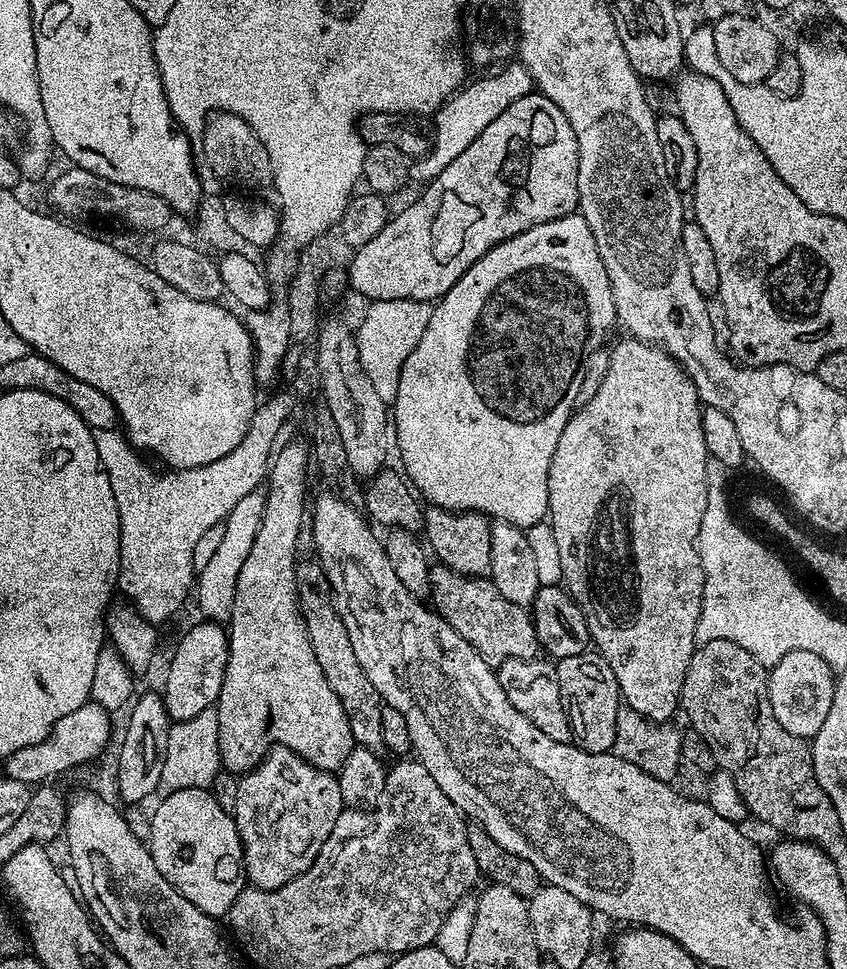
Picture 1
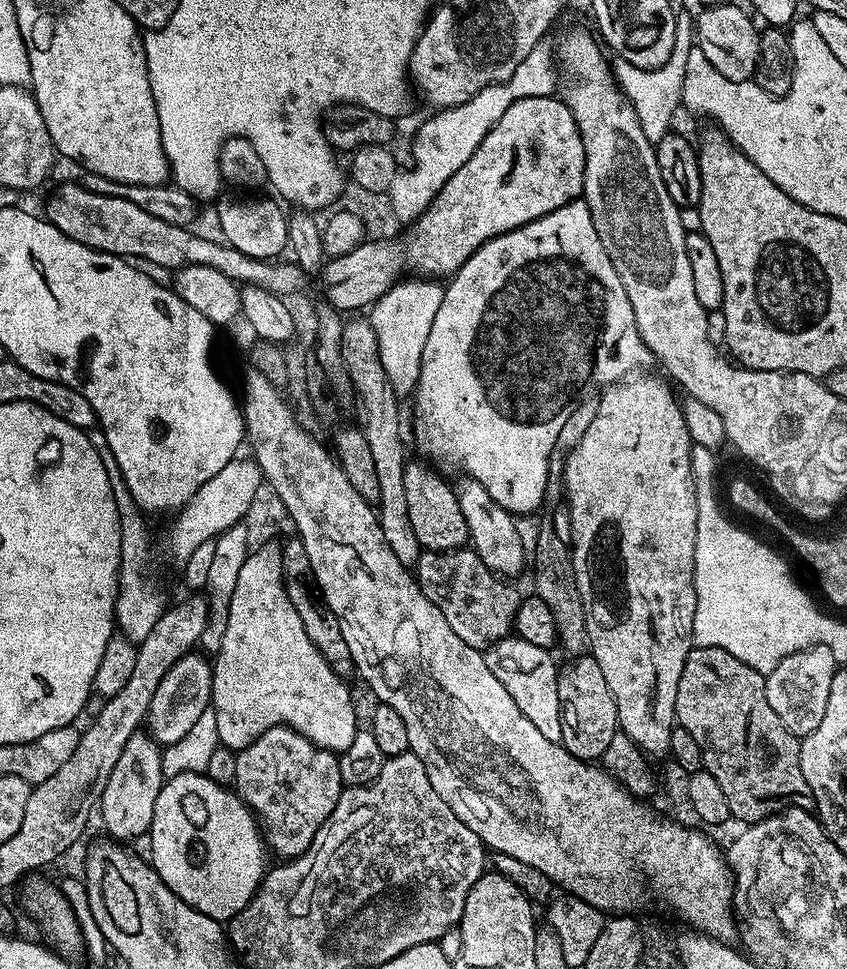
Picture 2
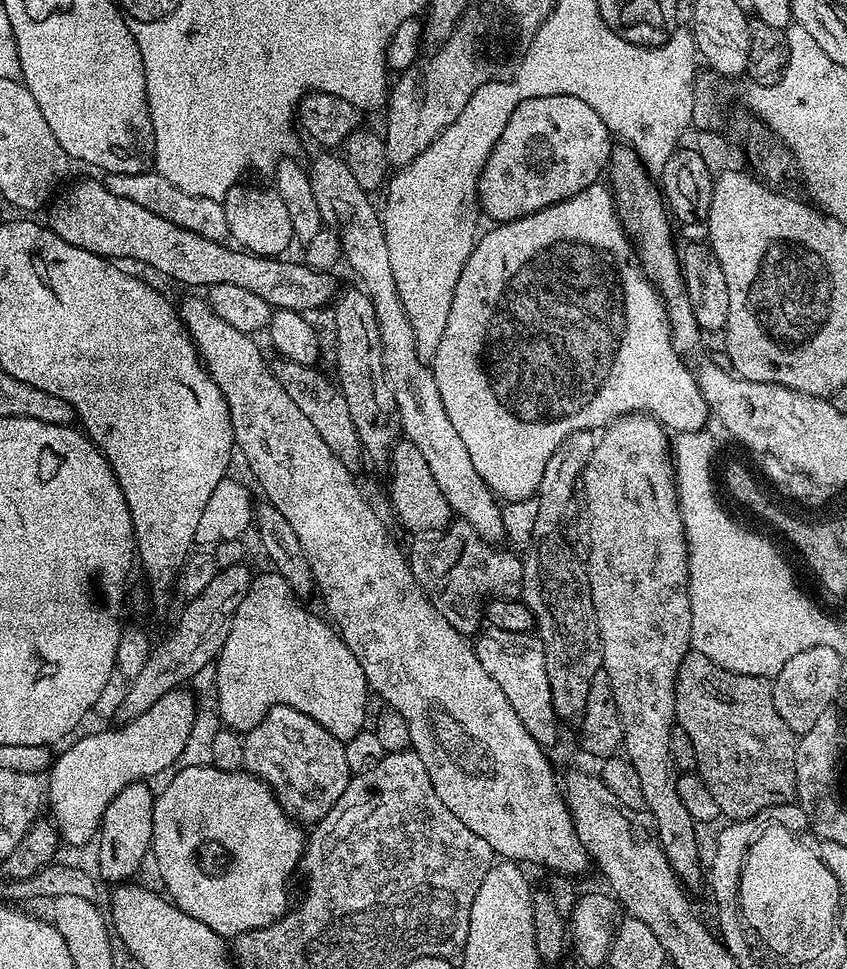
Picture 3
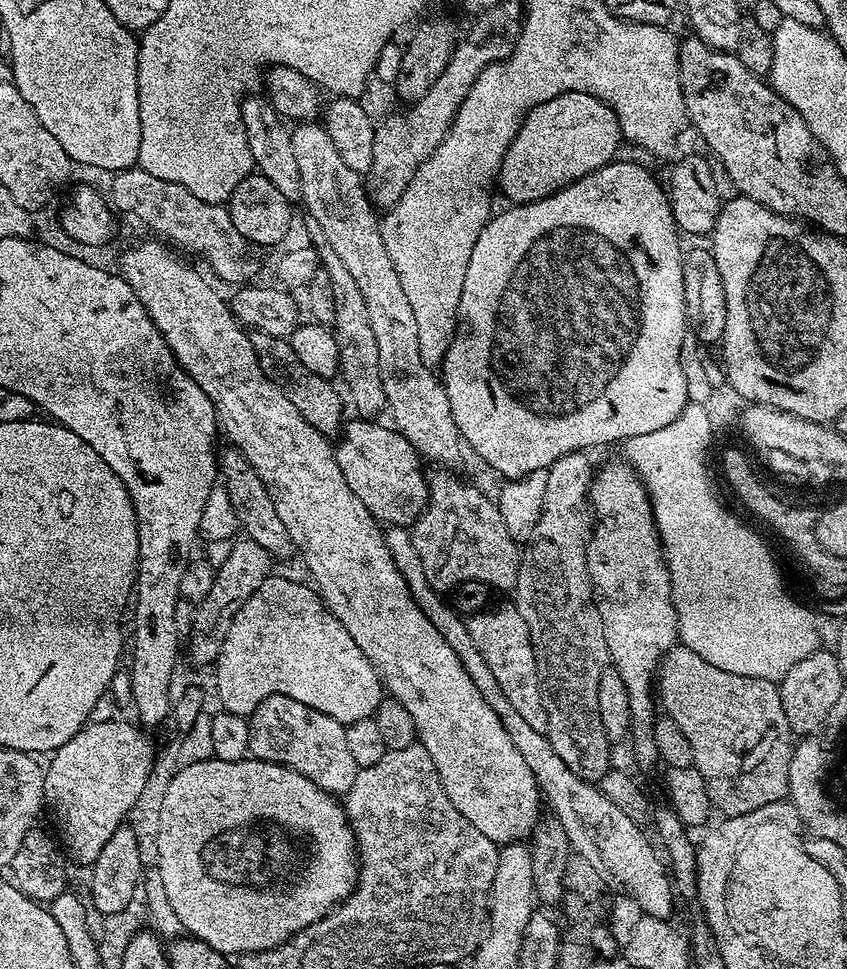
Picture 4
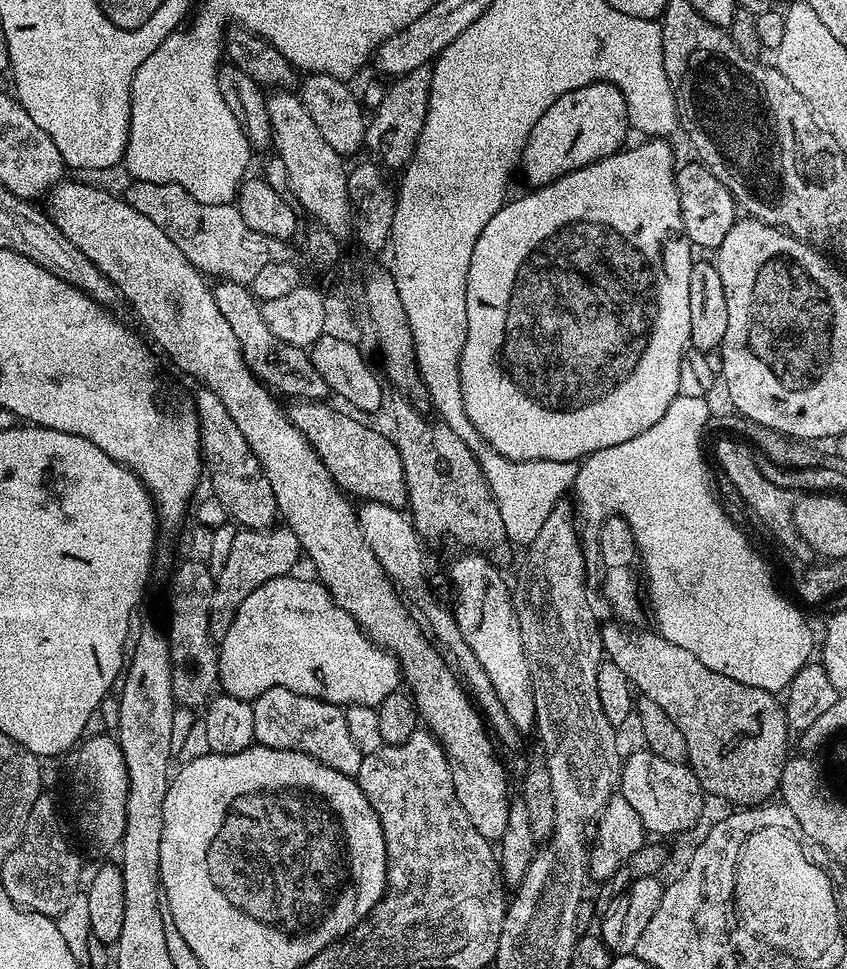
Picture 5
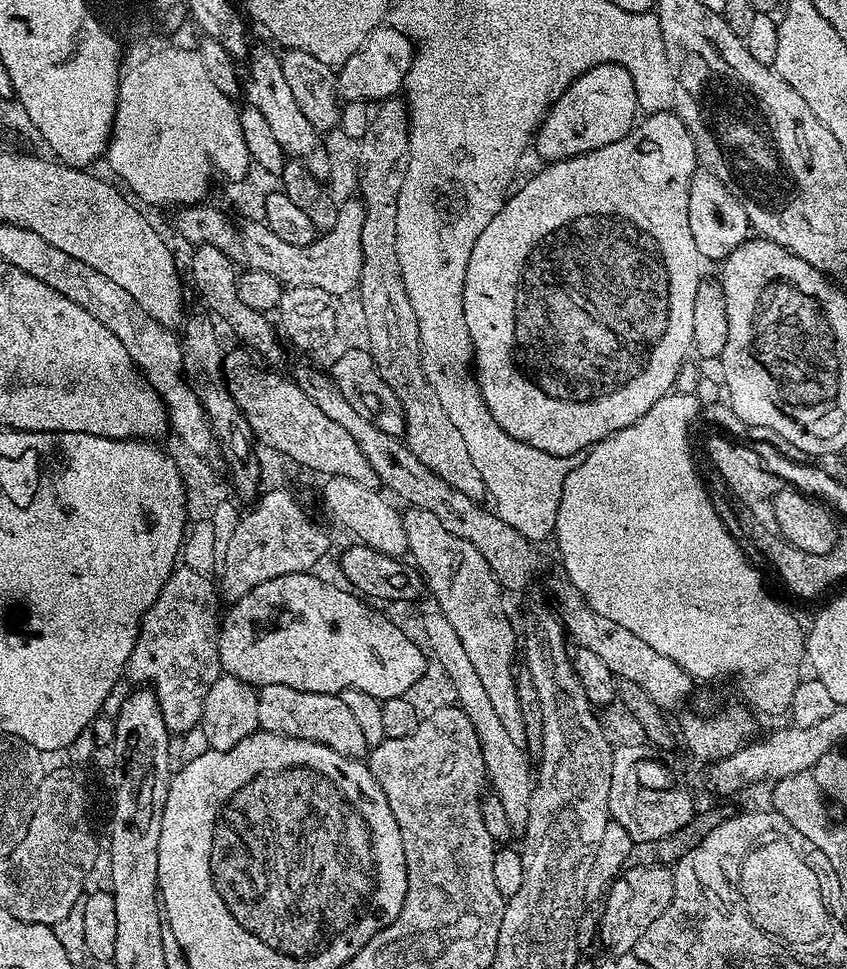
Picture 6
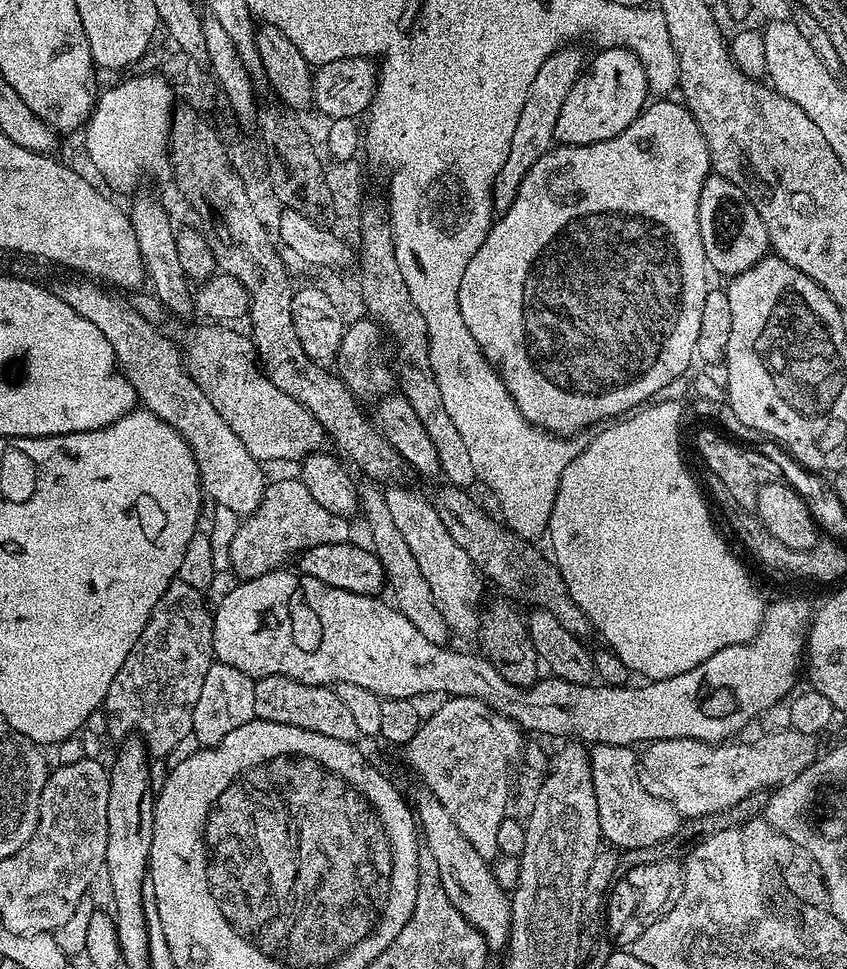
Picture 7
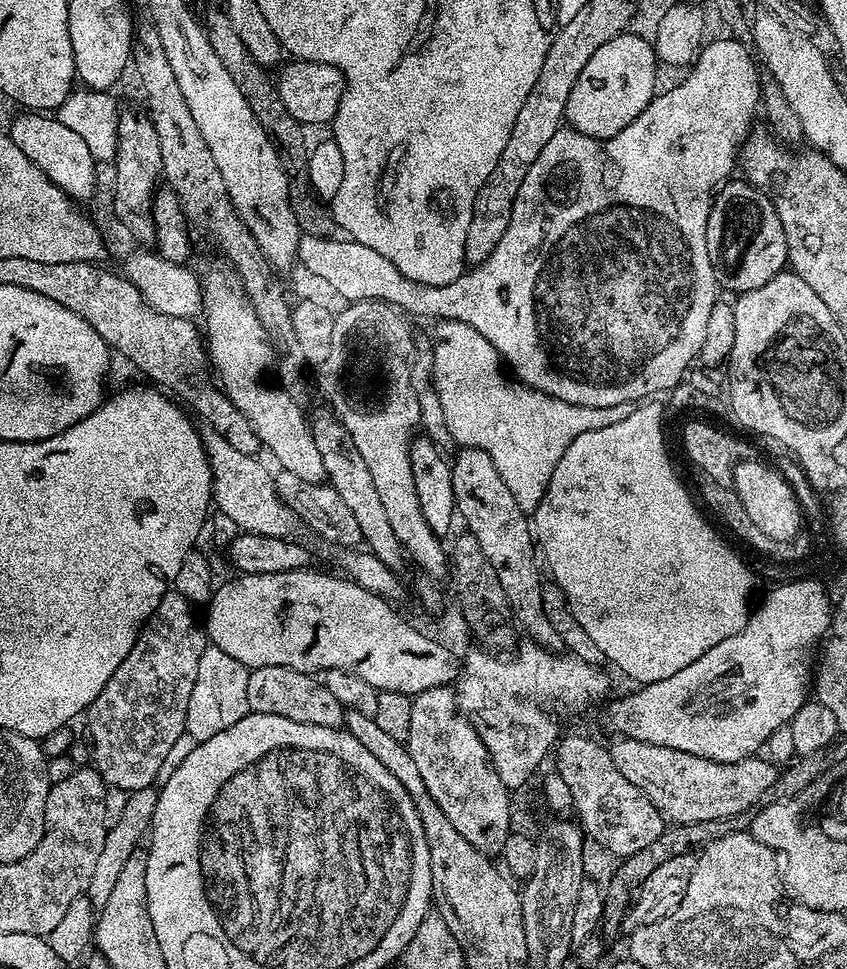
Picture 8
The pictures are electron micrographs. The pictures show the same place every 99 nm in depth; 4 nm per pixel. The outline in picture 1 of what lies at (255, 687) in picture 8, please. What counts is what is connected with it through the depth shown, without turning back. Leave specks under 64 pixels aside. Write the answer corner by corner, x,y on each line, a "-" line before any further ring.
277,746
269,750
252,771
243,773
238,780
234,815
244,851
244,875
247,883
253,888
274,890
301,876
314,862
314,858
318,858
322,842
326,842
330,830
334,830
334,822
338,822
345,807
342,790
333,773
316,768
289,748

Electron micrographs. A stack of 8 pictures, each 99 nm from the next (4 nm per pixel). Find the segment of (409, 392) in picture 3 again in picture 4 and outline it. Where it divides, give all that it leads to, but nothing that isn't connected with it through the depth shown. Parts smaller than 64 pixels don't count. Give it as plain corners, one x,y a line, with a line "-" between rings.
300,122
291,129
292,142
294,144
294,159
298,162
298,174
302,174
302,190
300,191
300,200
302,204
308,207
308,212
312,215
314,223
320,227
323,243
330,246
330,250
334,250
334,254
338,254
338,258
342,258
342,262
350,270
350,275
354,277
354,282
358,282
358,290
362,290
362,298
366,298
366,310
370,313
370,327
374,329
374,339
378,341
378,362
380,363
380,373
382,374
382,390
386,401
387,411
392,411
391,423
396,431
402,433
414,447
421,457
427,461
437,460
437,465
452,466
456,459
460,456
460,448
462,449
462,437
458,426
454,422
454,410
450,410
450,398
446,398
446,390
444,389
441,377
437,375
433,368
426,366
426,362
422,362
422,350
418,350
418,322
414,319
414,309
410,306
410,301
406,299
406,294
402,291
402,282
398,279
398,270
394,266
394,262
390,262
390,253
386,251
386,242
382,242
382,234
380,233
381,217
378,215
377,209
368,198
368,191
364,188
364,181
361,173
350,170
350,166
346,166
346,162
342,162
338,149
334,146
334,142
330,142
330,134
326,134
323,123
320,122

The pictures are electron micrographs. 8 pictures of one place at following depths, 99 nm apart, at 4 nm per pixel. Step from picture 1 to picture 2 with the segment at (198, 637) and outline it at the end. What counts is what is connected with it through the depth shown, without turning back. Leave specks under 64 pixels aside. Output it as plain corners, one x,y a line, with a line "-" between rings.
193,650
176,663
162,682
158,682
146,721
147,731
157,744
167,746
186,738
199,716
209,711
212,702
212,665
213,661
207,655

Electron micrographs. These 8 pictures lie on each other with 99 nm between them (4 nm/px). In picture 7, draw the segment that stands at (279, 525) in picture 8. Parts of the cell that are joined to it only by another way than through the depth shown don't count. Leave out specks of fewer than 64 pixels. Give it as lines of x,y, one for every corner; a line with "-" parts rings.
91,278
72,279
76,280
64,280
55,285
56,296
86,318
86,322
94,322
94,326
106,334
106,342
110,342
114,350
120,371
130,386
134,386
137,401
186,438
186,446
190,446
194,462
198,462
203,495
207,499
209,496
213,505
226,506
226,510
234,510
234,514
242,518
258,510
266,487
261,461
256,460
242,442
238,442
238,434
226,426
222,414
214,410
210,398
202,394
198,382
188,375
181,349
177,345
175,348
151,324
153,321
149,317
141,316
126,301
111,296
116,294
107,287

